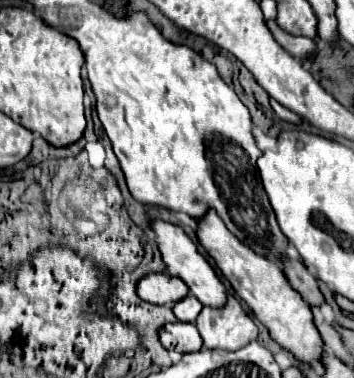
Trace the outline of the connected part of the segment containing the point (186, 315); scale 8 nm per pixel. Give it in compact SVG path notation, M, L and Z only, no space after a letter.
M188 294L186 298L178 300L174 306L172 306L172 312L174 316L180 320L180 322L194 322L196 316L200 314L202 310L202 304L198 302L198 298L194 298L192 294Z

